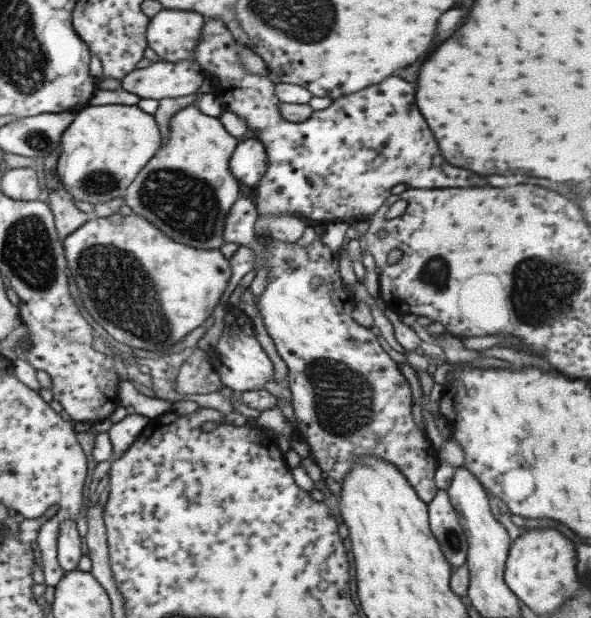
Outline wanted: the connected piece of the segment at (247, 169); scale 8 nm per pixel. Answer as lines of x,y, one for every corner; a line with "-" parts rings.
256,138
241,142
229,159
231,174
245,185
255,188
268,168
268,157
263,146

